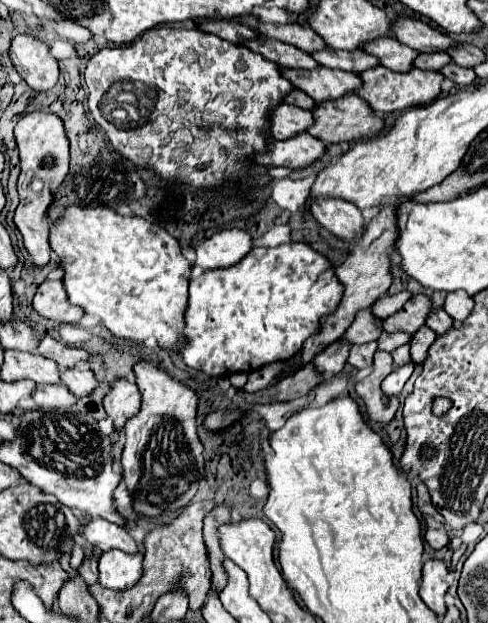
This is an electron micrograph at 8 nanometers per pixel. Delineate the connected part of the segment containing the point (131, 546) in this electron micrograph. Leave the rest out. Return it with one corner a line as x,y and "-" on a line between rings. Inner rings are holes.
91,518
83,526
83,536
87,538
89,544
93,544
99,550
119,548
123,552
137,552
137,542
129,536
127,530
117,528
115,524
109,524
107,520
101,518

